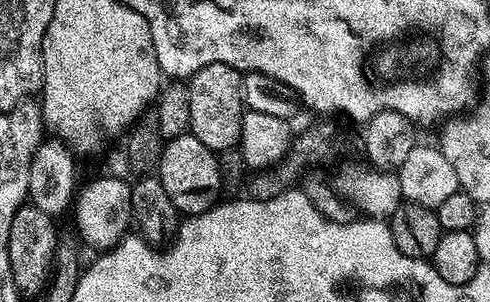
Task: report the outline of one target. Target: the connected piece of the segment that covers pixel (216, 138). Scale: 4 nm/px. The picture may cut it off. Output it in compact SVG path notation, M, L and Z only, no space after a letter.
M213 63L204 65L204 69L197 71L188 80L192 105L189 134L204 141L204 145L208 145L208 149L215 153L235 150L242 138L243 78L243 72L237 71L232 65Z

